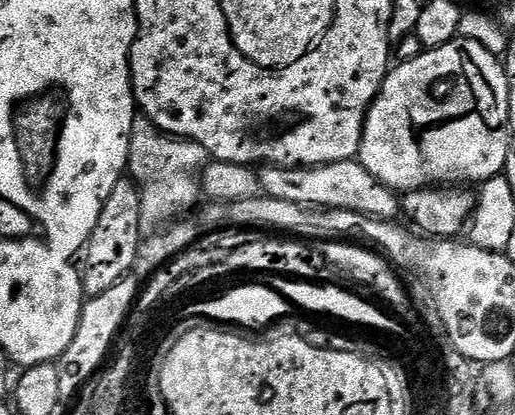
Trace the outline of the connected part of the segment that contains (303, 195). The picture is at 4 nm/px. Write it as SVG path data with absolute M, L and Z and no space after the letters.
M357 159L324 163L318 167L274 167L260 168L261 190L272 199L295 201L310 209L347 209L363 213L371 219L396 220L399 215L399 199L390 188L382 183Z

